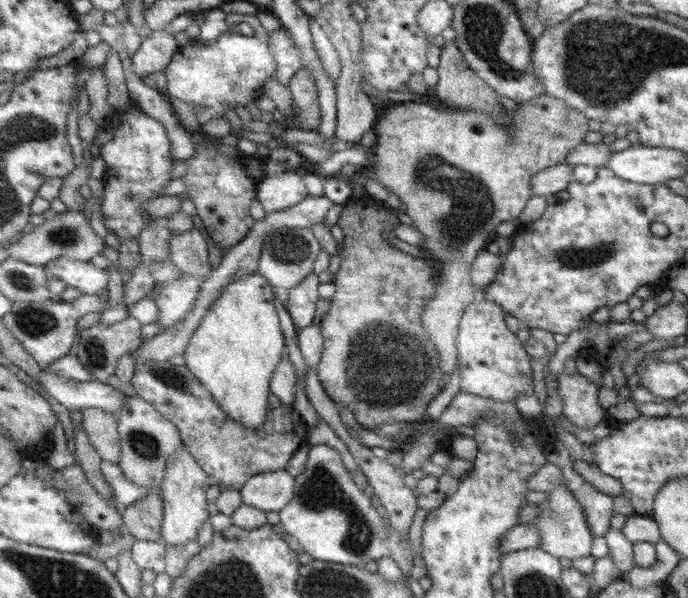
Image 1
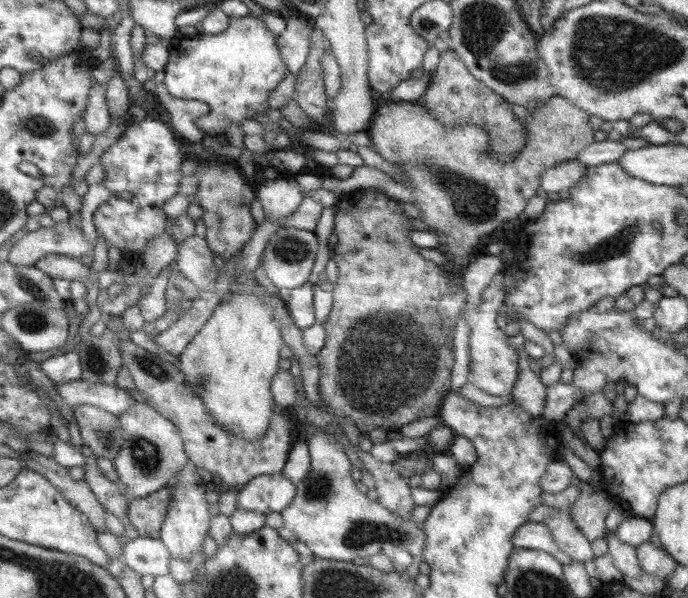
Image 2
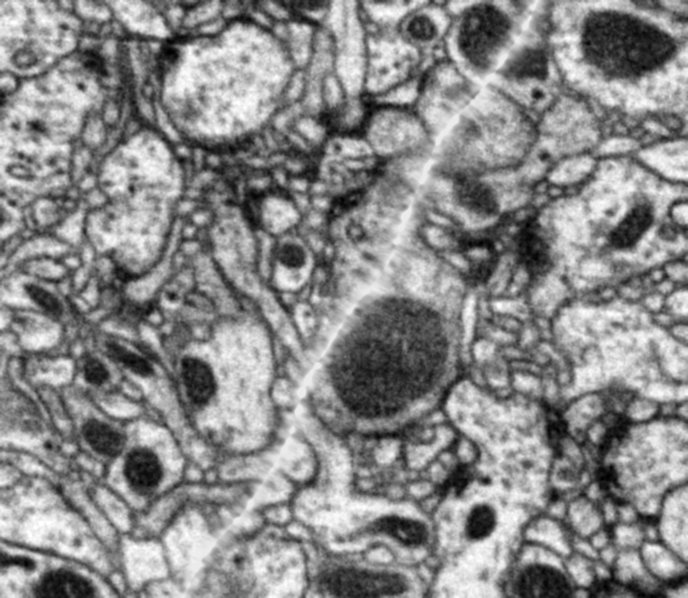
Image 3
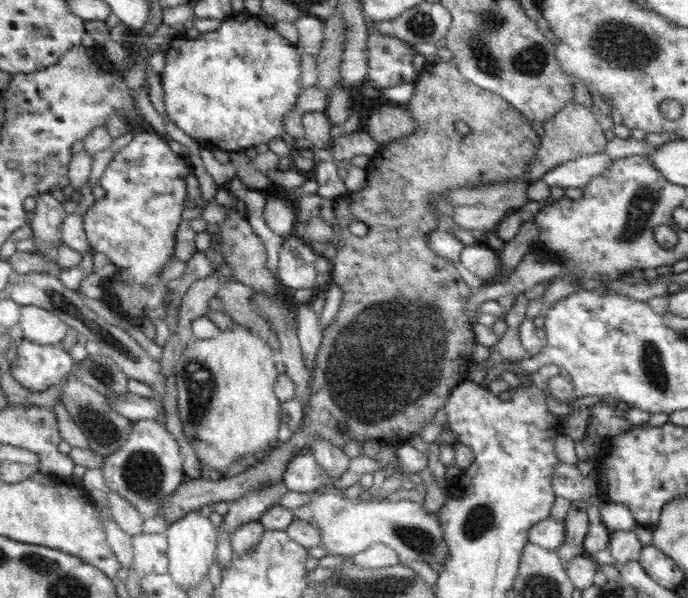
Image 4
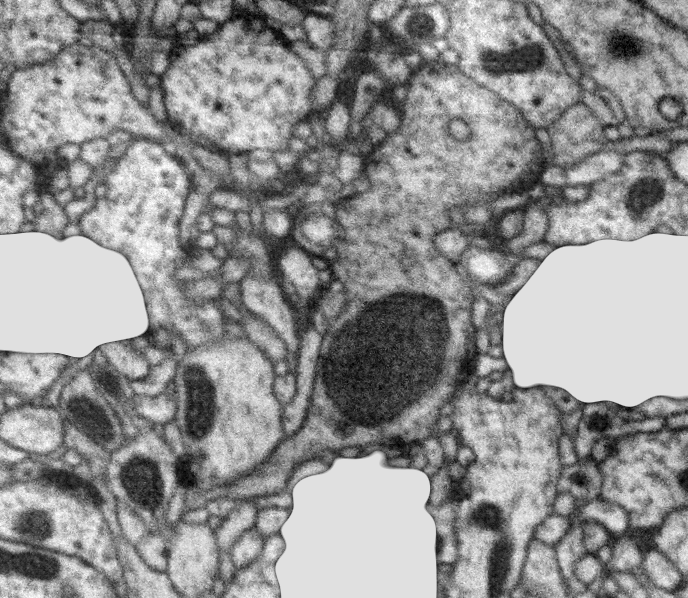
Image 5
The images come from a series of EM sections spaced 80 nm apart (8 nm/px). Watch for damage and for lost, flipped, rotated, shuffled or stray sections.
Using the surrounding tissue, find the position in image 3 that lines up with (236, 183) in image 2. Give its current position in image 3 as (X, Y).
(234, 187)

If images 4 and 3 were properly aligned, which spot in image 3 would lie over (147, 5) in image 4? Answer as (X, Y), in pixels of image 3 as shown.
(145, 9)

